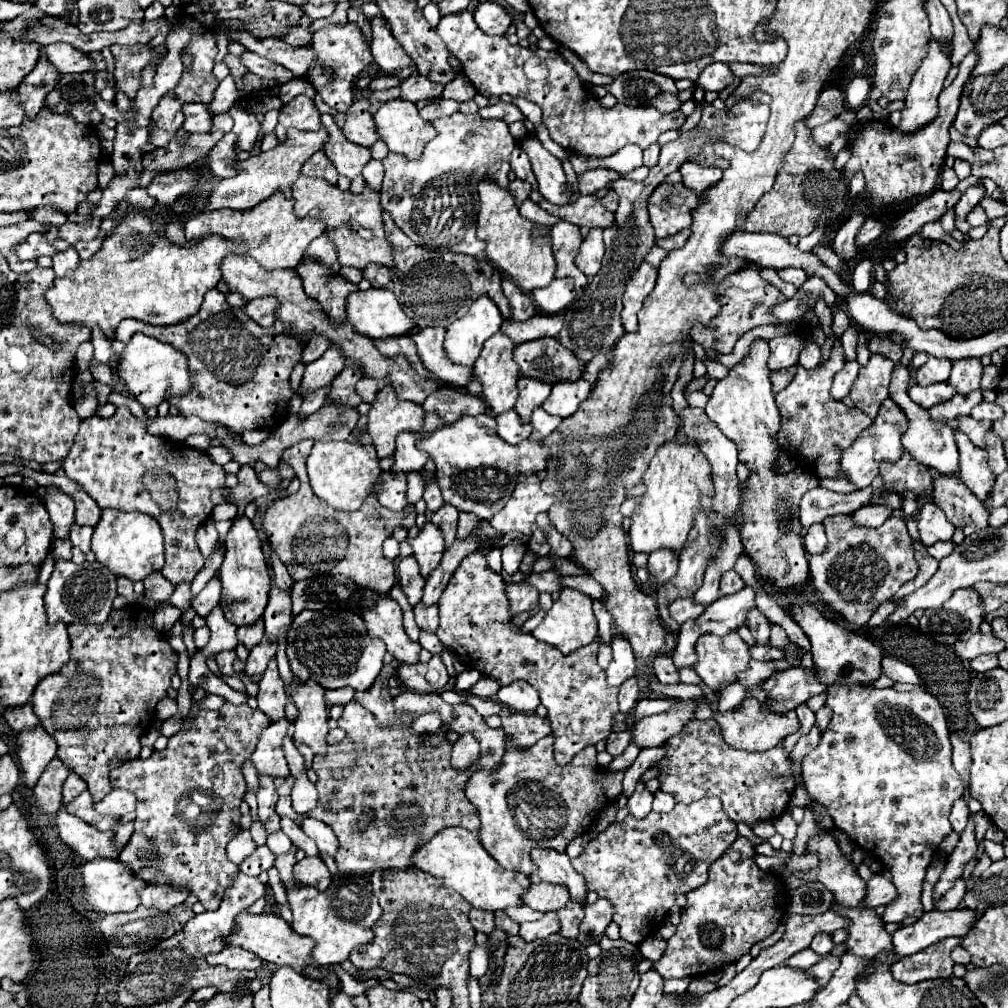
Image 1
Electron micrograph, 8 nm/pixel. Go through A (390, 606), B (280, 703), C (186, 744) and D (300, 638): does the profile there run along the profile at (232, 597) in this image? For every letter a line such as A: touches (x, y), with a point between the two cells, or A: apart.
A: apart
B: apart
C: apart
D: apart

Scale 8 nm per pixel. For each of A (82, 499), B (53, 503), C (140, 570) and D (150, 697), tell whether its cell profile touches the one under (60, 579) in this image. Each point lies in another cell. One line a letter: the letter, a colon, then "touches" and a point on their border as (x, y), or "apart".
A: apart
B: apart
C: touches (107, 568)
D: touches (92, 623)

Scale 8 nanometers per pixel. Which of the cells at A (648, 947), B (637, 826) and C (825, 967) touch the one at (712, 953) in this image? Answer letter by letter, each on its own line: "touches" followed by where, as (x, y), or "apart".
A: touches (663, 952)
B: touches (711, 865)
C: apart

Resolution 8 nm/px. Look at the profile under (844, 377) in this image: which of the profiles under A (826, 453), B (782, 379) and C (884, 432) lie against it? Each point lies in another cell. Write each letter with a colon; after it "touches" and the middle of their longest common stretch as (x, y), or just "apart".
A: touches (831, 385)
B: apart
C: apart

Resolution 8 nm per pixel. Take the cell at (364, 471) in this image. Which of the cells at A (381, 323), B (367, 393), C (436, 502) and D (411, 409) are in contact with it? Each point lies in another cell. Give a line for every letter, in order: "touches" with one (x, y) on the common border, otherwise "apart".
A: apart
B: apart
C: apart
D: touches (376, 451)

